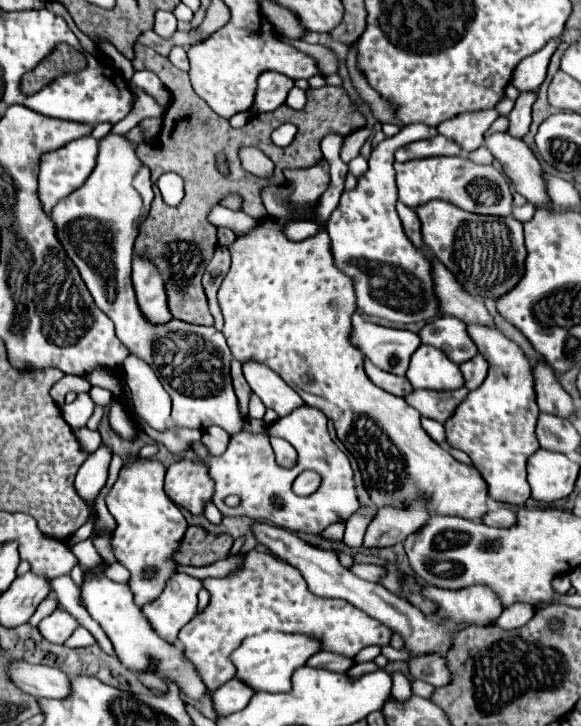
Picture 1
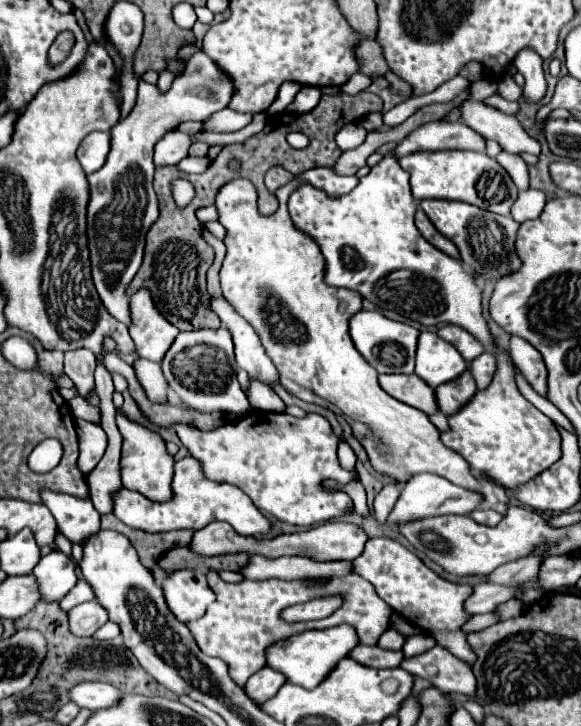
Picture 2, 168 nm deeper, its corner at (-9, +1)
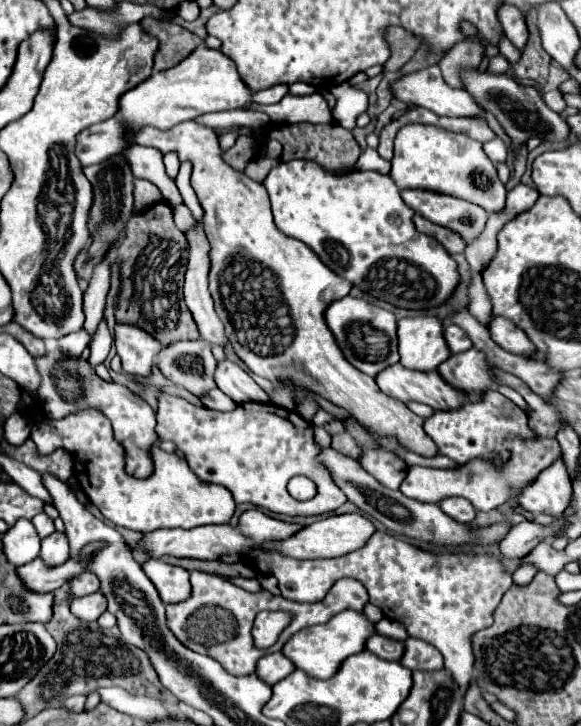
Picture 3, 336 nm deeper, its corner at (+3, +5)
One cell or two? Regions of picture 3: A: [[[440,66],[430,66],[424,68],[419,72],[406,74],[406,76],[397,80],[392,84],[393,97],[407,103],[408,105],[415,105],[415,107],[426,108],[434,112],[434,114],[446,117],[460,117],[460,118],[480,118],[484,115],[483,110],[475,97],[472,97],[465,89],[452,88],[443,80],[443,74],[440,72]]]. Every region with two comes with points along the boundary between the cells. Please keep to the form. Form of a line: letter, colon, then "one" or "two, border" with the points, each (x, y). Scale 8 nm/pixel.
A: one

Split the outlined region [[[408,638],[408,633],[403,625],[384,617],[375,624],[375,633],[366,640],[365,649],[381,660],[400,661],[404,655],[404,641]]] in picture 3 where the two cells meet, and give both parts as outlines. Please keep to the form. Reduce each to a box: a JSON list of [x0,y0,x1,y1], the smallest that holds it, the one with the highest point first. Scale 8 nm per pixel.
[[375,617,409,642],[365,633,404,661]]

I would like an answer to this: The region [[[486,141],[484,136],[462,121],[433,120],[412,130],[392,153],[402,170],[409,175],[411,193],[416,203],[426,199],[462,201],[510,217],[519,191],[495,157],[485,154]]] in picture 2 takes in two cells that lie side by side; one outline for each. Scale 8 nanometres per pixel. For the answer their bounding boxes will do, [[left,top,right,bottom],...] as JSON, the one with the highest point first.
[[392,119,487,161],[399,150,519,217]]

